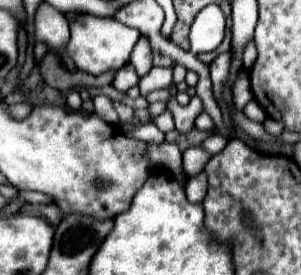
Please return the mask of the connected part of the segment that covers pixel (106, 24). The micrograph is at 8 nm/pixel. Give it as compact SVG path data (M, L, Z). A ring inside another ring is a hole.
M79 16L71 26L71 40L67 44L67 54L73 58L75 66L83 72L91 74L103 74L107 70L119 70L129 62L131 50L139 40L139 32L135 28L129 28L113 18L99 18L99 16Z

